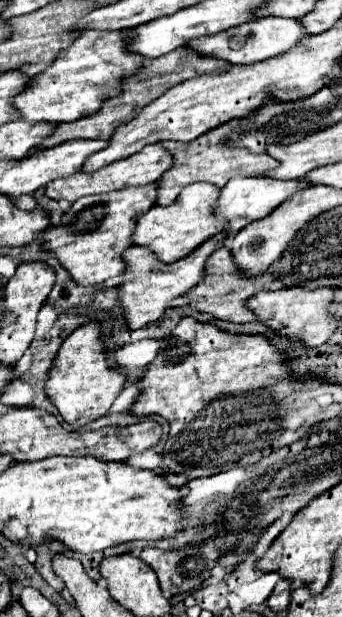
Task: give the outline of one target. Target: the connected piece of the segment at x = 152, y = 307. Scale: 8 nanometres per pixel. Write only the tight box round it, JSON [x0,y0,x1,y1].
[118,235,224,329]

